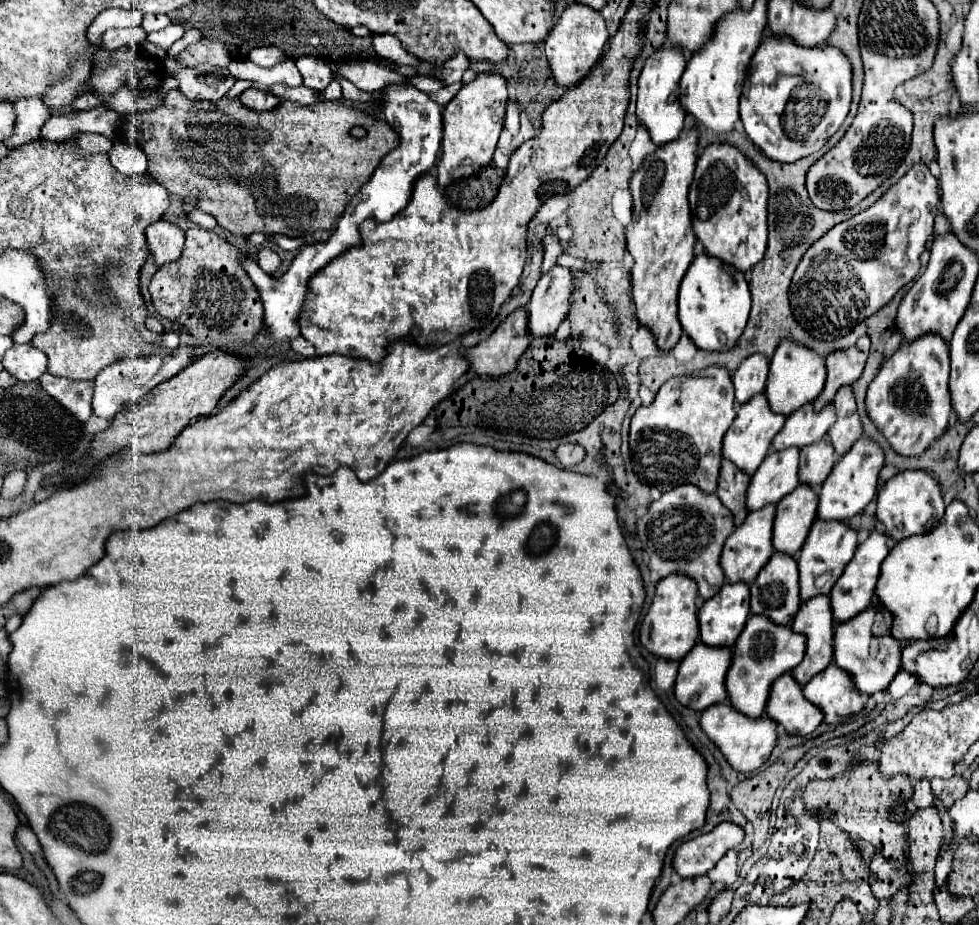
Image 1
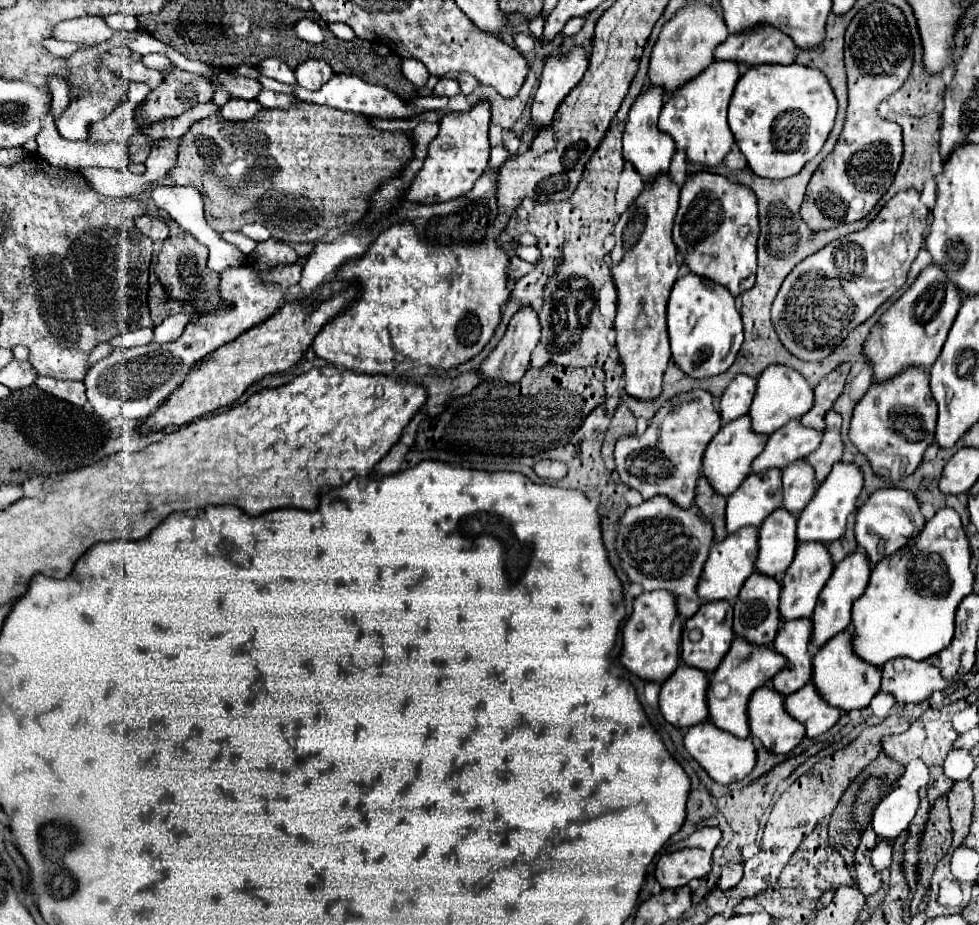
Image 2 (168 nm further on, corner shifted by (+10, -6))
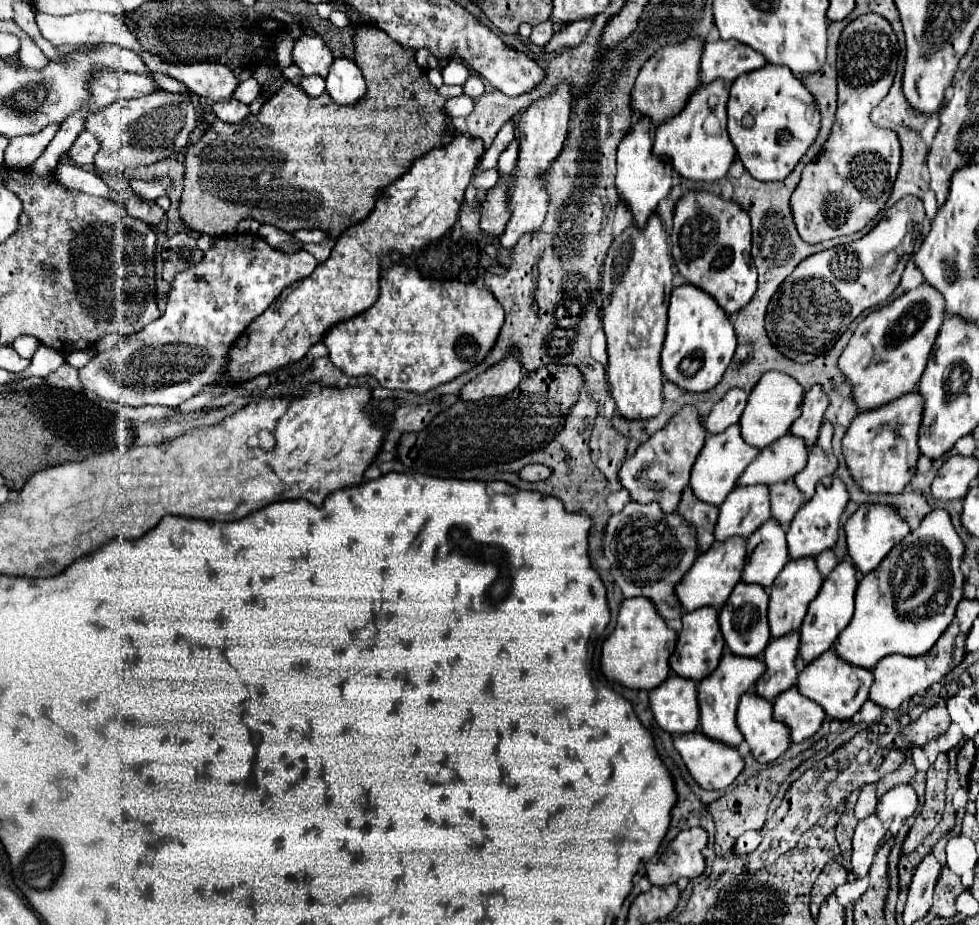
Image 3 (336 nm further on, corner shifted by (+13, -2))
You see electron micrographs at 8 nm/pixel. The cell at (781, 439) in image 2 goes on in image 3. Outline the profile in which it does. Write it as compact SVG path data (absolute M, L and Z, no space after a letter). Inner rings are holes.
M787 434L785 438L777 440L769 448L763 448L759 456L745 468L743 476L737 480L737 486L751 486L751 484L777 484L793 478L799 474L807 464L809 448L805 442Z

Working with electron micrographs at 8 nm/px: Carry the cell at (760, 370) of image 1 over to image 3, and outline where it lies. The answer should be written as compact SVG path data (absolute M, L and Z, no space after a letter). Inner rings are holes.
M733 388L729 390L723 400L719 400L711 414L705 418L705 430L709 434L719 434L725 432L731 424L737 424L743 410L747 404L747 392L741 388Z

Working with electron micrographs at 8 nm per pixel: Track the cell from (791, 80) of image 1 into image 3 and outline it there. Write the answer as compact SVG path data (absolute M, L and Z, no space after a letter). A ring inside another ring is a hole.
M765 64L757 72L739 76L731 84L727 130L739 160L755 180L785 180L813 144L819 124L821 116L815 98L809 96L809 90L789 72L789 68L773 68L773 64Z

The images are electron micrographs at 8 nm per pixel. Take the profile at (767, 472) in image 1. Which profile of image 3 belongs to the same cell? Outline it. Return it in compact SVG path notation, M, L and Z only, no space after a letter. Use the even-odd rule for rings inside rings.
M763 484L735 488L721 504L715 540L731 536L751 536L763 522L769 520L769 490Z

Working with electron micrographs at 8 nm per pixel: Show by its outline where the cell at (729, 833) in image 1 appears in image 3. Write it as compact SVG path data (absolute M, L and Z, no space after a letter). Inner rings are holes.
M703 828L679 832L659 860L645 864L649 882L655 886L667 886L675 884L679 878L697 878L705 870L705 858L701 854L705 844L707 832Z

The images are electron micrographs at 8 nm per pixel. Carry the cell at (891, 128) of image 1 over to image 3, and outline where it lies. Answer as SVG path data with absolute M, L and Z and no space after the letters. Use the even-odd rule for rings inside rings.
M865 14L865 16L859 16L857 20L853 20L843 30L841 38L843 40L839 44L839 50L845 50L851 54L849 56L851 64L849 64L847 56L839 56L839 50L837 50L837 96L839 96L839 102L837 102L835 124L831 128L831 134L827 138L819 158L803 168L801 182L791 196L791 212L793 212L797 232L809 244L817 244L823 240L831 240L831 238L839 238L839 236L863 230L879 214L879 210L885 208L885 204L891 196L891 190L893 190L893 182L897 178L899 162L901 162L901 148L899 148L897 134L887 128L877 128L869 120L871 108L875 104L879 104L881 98L889 92L891 76L881 72L881 74L873 74L871 80L861 80L861 64L855 64L855 54L861 54L865 58L867 52L863 50L863 46L849 44L849 38L895 38L893 28L885 18L881 18L877 14Z

